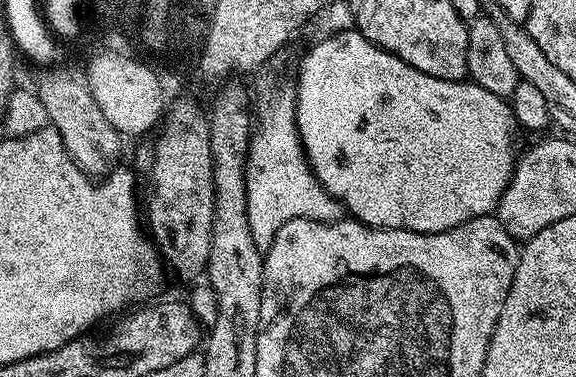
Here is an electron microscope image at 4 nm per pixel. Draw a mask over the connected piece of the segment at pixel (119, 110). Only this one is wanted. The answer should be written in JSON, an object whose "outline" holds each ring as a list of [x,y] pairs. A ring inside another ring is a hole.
{"outline":[[[104,55],[92,65],[92,85],[96,89],[95,97],[100,101],[104,117],[108,118],[108,123],[112,124],[119,134],[142,135],[158,125],[156,122],[156,113],[160,107],[158,83],[140,65],[134,65],[116,55]]]}

